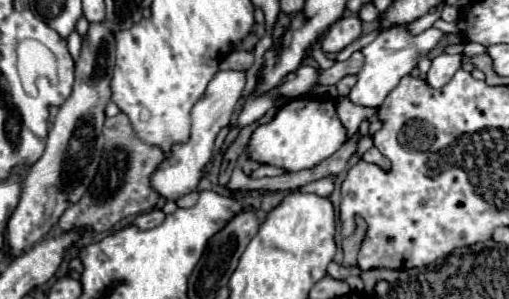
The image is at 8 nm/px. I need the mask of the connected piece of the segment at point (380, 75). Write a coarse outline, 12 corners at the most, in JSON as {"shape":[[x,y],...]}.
{"shape":[[407,26],[381,32],[361,50],[359,106],[385,96],[429,54],[443,32]]}

